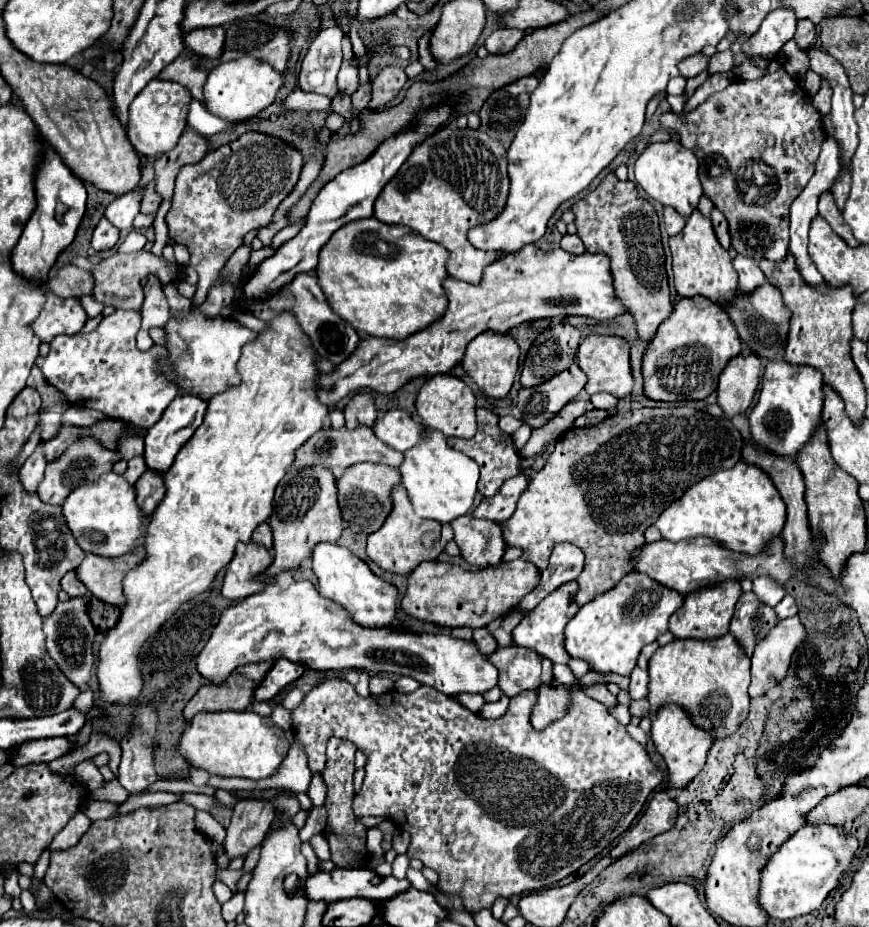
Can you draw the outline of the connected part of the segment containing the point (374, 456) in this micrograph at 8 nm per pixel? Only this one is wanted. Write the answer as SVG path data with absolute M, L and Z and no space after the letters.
M346 426L344 428L328 428L328 430L318 430L316 434L312 434L304 446L300 446L296 450L296 458L294 458L294 464L296 466L316 466L316 464L324 464L324 468L328 470L344 470L352 464L358 464L358 462L376 462L376 464L386 464L386 466L392 466L392 468L398 468L404 460L404 454L400 454L398 450L392 450L390 446L386 446L384 442L380 442L372 428L368 426L360 426L360 428L354 428L354 430L348 430Z

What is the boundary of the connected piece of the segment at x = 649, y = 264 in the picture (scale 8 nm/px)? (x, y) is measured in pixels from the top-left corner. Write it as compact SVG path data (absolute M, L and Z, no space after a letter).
M610 172L604 176L596 190L572 206L572 212L576 216L574 224L586 246L586 252L606 254L610 258L616 296L634 316L642 342L650 342L660 322L666 320L674 310L664 270L664 250L656 210L638 194L634 182L620 182Z

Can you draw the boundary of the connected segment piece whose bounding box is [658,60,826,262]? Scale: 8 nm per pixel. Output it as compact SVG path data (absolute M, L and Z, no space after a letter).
M772 60L762 78L736 78L716 98L710 98L684 114L672 110L664 112L658 122L662 128L676 132L680 144L690 148L700 160L700 182L704 194L724 212L736 252L754 260L782 260L788 254L788 208L812 178L820 144L826 136L822 116L812 108L810 98L798 88L798 82L784 70L784 66L778 60Z

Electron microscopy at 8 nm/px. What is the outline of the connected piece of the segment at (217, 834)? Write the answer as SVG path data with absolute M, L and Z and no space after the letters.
M204 810L196 812L196 828L198 828L200 832L204 832L206 836L216 838L220 844L222 844L224 834L226 834L226 830L224 830L208 812L204 812Z

